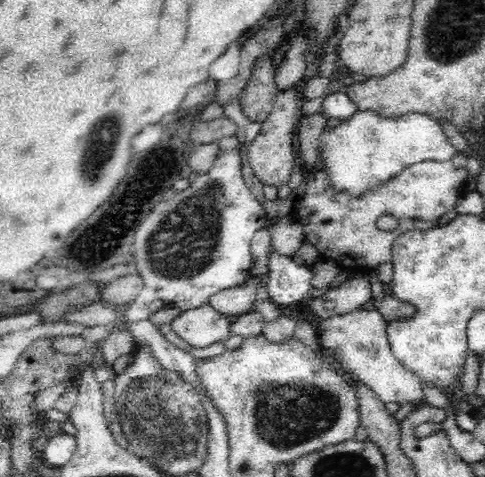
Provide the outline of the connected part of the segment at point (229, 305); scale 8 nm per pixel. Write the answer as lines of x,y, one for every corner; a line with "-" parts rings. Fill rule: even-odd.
269,274
259,280
259,278
251,278
237,286
237,288
229,288
225,292
219,292
215,296
209,298
209,306
213,306
219,314
227,314
231,318
237,318
241,314
247,314
251,310
255,310
255,302
257,302
257,288
259,284
269,284

